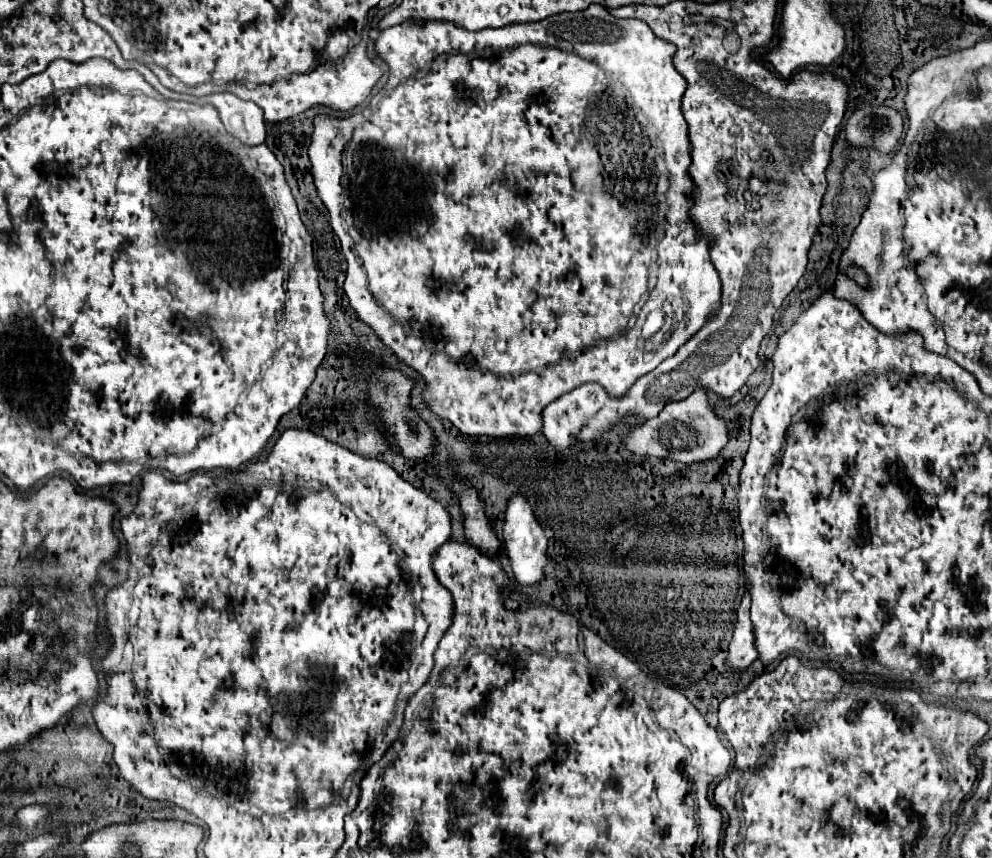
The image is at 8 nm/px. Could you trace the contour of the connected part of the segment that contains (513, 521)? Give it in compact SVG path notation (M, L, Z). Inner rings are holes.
M514 496L508 504L506 518L504 518L504 550L512 562L514 578L522 586L534 586L546 578L544 566L546 566L546 536L540 528L532 506L528 504L526 496Z

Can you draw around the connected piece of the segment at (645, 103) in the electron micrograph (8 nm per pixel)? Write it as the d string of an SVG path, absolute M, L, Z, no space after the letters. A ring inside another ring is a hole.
M582 10L564 12L558 16L570 16L566 24L574 28L574 48L530 44L530 24L508 24L502 28L468 31L466 28L458 28L456 24L446 24L444 20L430 20L430 24L414 24L414 20L408 20L406 24L382 30L380 38L376 40L376 52L380 54L380 58L384 58L390 69L386 87L371 98L364 110L353 113L350 118L316 116L314 134L308 148L318 194L326 204L331 227L338 236L348 260L344 292L350 300L350 306L378 334L378 338L388 348L394 350L394 354L402 362L412 366L428 382L426 400L432 412L442 418L448 418L460 432L470 436L482 436L482 434L492 438L532 436L542 430L544 406L554 402L558 396L578 388L584 382L602 384L612 398L624 396L640 376L654 370L664 358L674 356L676 350L682 344L686 344L686 340L706 324L708 314L716 312L720 306L720 278L714 264L710 262L710 254L708 254L710 246L706 246L708 244L706 240L698 240L694 224L688 218L690 200L684 196L686 192L692 190L692 180L688 176L688 166L692 160L688 154L690 144L686 136L686 120L680 112L680 100L686 90L686 80L676 72L672 64L672 54L676 48L670 42L660 40L646 22L614 18L606 10L602 12L602 16L588 16L588 20L586 16L582 16ZM342 150L344 150L344 168L348 176L349 194L341 183ZM342 205L352 211L356 218L356 226L362 232L364 240L360 240L358 246L354 238L348 234L348 228L344 226Z

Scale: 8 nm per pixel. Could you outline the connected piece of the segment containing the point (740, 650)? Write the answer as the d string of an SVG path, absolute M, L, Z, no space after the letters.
M746 592L742 598L742 604L738 608L738 620L736 620L736 630L728 648L726 656L726 666L730 668L732 674L744 672L756 658L758 652L754 648L754 632L752 632L752 622L750 622L750 594Z

